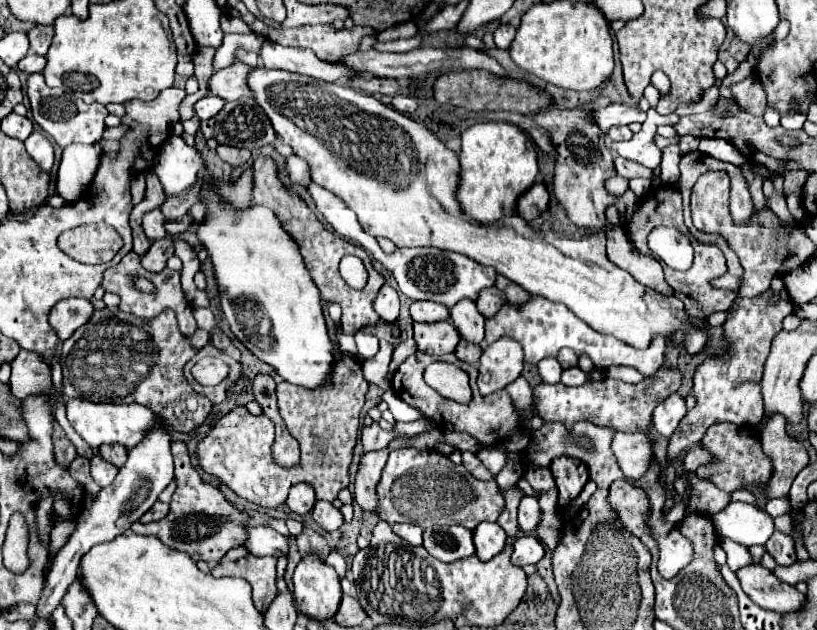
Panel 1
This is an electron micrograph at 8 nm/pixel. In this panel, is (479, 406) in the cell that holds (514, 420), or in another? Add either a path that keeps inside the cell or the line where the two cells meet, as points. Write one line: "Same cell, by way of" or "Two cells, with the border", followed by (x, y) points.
Same cell, by way of (496, 418)

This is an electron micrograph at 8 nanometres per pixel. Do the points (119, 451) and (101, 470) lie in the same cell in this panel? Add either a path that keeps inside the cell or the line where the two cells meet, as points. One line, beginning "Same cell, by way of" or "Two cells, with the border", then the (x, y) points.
Two cells, with the border (97, 452), (106, 461), (113, 463), (114, 465), (116, 465), (116, 467), (119, 468)

